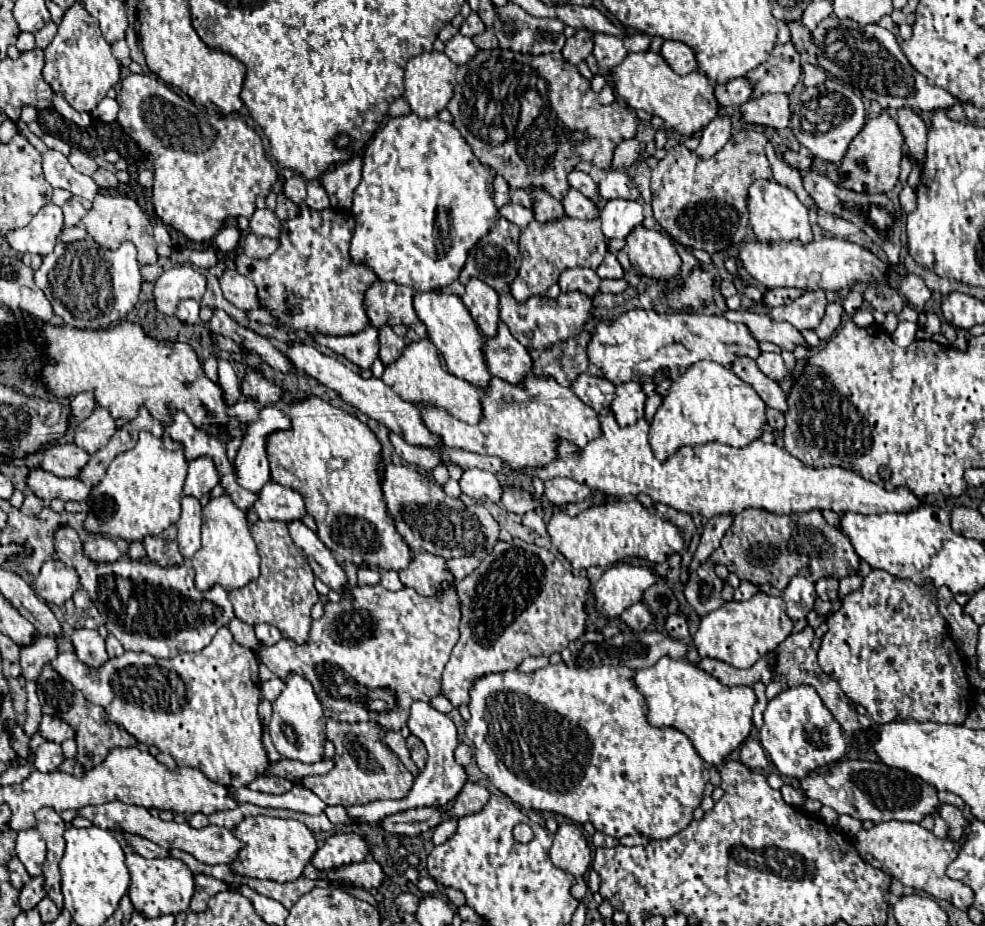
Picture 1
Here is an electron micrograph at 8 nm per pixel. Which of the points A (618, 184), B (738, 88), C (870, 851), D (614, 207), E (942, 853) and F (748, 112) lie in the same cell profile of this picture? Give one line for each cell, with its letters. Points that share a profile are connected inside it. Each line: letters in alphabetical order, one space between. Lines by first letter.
A
B
C E
D
F

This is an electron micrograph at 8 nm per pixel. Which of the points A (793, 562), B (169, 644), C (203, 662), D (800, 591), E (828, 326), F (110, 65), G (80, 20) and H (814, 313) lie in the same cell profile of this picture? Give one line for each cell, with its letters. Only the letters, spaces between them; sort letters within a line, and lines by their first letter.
A
B
C
D
E
F G
H

